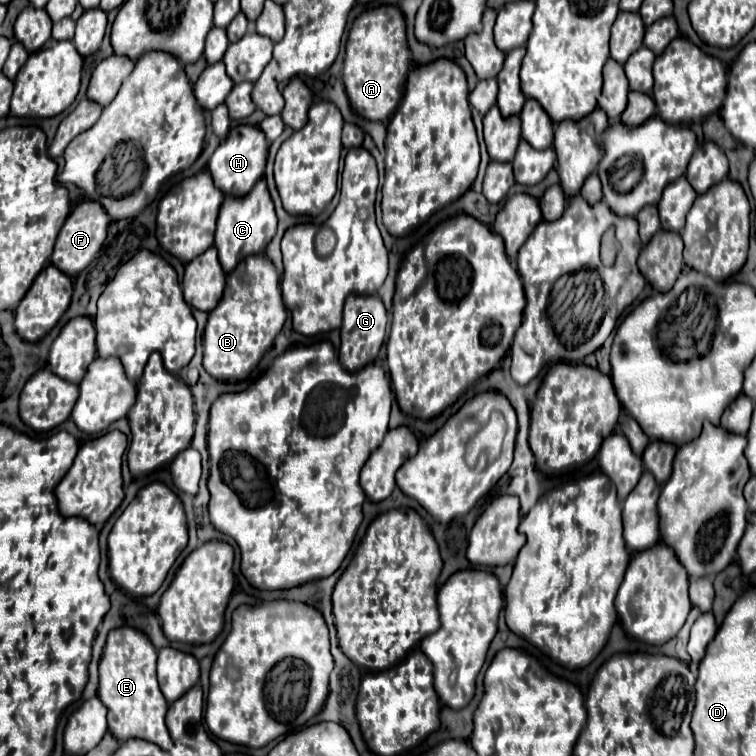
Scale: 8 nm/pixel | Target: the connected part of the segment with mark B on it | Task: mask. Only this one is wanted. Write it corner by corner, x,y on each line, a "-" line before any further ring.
250,255
240,269
228,275
224,295
208,315
204,331
204,369
220,381
244,381
272,347
284,321
286,307
276,267
266,255

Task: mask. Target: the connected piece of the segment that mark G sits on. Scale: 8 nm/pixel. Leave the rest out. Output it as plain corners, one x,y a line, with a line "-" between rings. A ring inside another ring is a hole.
350,295
344,305
344,323
342,323
342,345
340,345
340,363
348,371
358,371
364,365
372,363
384,343
388,325
388,313
378,295

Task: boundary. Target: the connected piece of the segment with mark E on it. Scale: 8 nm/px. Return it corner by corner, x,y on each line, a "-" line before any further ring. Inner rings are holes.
118,627
108,633
100,661
98,697
108,707
108,729
120,743
128,739
144,739
162,749
172,747
172,739
164,723
168,703
156,681
156,657
158,651
142,631

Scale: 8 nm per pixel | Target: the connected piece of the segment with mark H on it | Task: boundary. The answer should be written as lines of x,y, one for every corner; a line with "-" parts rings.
238,125
234,129
230,129
230,135
218,145
218,149
214,151
214,155
208,163
208,169
212,173
216,187
220,187
222,193
228,193
234,197
244,197
246,193
252,191
254,183
262,179
266,159
268,159
268,141
266,141
264,133
260,131
260,127

